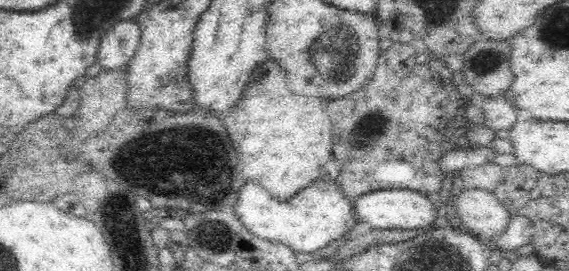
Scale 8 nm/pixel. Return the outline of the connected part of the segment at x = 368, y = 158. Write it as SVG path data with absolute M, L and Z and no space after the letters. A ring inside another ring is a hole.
M406 55L406 63L410 63L410 71L406 71L406 75L398 75L398 79L394 79L394 75L390 75L390 79L378 79L376 71L360 91L328 103L328 111L334 123L334 155L340 162L340 175L336 182L342 188L342 193L350 198L356 199L365 193L386 189L412 189L426 195L426 191L436 191L442 187L445 173L438 167L438 161L444 155L454 149L477 148L466 139L464 126L471 123L465 111L472 103L465 103L459 91L452 86L455 74L451 72L446 80L436 71L436 76L432 78L428 67L418 67L414 55Z

